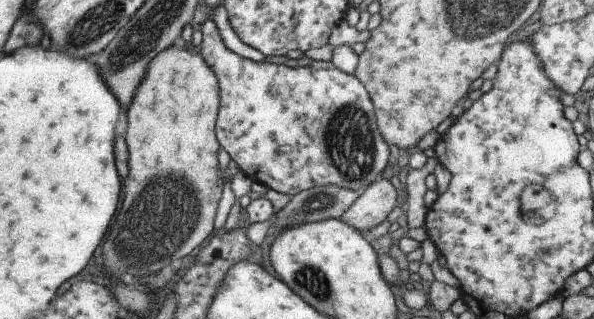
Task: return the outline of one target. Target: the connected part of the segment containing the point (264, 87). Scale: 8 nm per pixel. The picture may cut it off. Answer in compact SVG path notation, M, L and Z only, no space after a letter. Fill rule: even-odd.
M210 17L204 19L201 27L199 53L218 81L220 105L215 123L216 140L230 160L238 165L239 172L289 197L324 185L360 193L379 179L380 172L386 167L389 150L376 127L370 97L354 75L342 73L331 61L310 61L306 67L292 69L284 64L243 59L224 47Z

